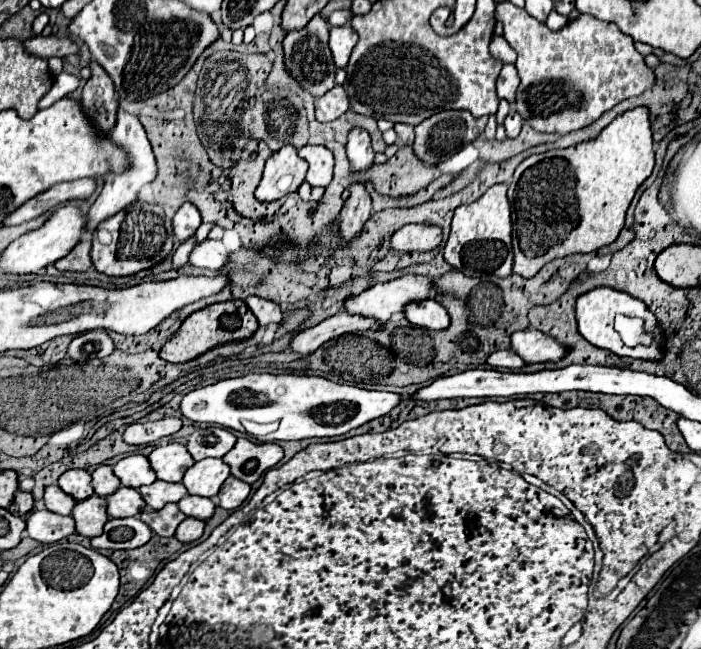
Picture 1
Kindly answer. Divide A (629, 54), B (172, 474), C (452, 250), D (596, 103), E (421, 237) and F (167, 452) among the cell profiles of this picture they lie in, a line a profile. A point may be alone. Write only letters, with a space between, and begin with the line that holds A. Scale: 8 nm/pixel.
A D
B F
C
E

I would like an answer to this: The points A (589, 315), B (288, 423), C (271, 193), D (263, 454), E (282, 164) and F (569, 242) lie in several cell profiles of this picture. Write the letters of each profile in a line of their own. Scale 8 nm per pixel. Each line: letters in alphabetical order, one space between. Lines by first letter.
A
B
C E
D
F

